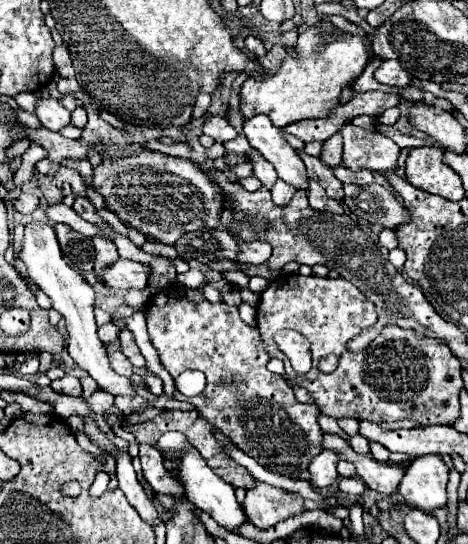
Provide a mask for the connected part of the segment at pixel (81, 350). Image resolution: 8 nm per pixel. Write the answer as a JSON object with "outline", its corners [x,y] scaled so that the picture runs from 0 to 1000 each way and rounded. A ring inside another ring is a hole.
{"outline":[[[68,406],[51,421],[47,454],[38,465],[38,476],[51,480],[60,491],[60,509],[107,546],[111,564],[141,586],[145,601],[145,649],[162,664],[171,678],[179,678],[218,719],[239,722],[244,730],[291,730],[286,708],[274,693],[252,689],[235,675],[235,660],[226,649],[222,631],[205,616],[205,590],[201,590],[201,531],[175,513],[171,502],[162,502],[132,472],[124,439],[115,421],[94,406]]]}

